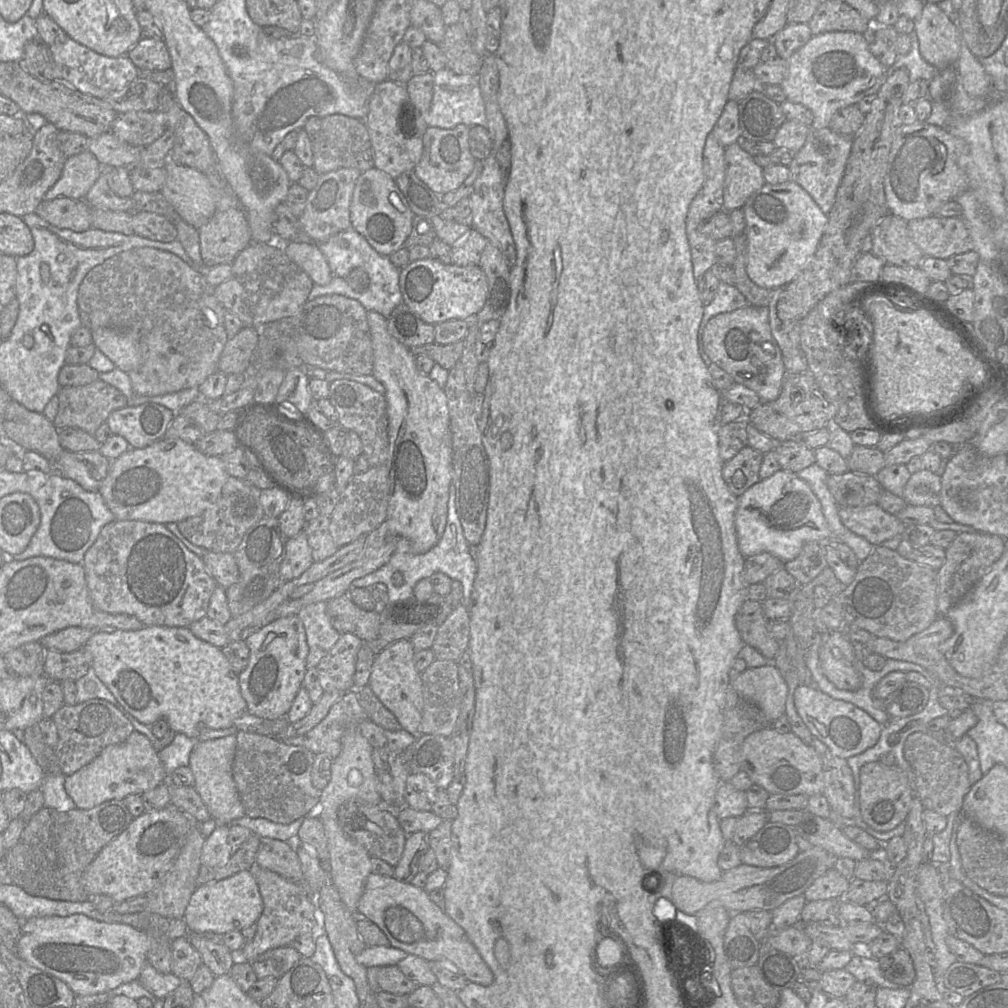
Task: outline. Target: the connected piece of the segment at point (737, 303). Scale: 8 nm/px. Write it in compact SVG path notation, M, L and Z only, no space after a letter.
M720 281L717 292L709 304L705 304L703 317L698 329L698 348L704 363L709 367L711 359L706 354L703 345L703 333L707 322L720 313L731 312L750 305L734 284Z

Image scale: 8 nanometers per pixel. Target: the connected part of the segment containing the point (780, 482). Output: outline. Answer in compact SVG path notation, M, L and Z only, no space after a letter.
M783 469L738 497L734 523L738 548L744 558L768 552L786 563L796 558L807 542L830 542L830 529L818 498L796 473Z

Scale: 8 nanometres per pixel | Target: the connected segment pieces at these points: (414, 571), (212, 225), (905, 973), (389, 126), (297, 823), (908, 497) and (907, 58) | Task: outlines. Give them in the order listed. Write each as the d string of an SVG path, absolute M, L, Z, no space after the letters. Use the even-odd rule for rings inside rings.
M452 482L449 487L447 523L439 542L424 554L413 554L410 542L406 538L400 538L388 563L362 578L355 579L351 583L350 589L369 588L376 583L384 583L388 588L389 603L396 603L413 598L417 582L423 578L431 577L436 572L442 572L452 580L457 580L462 584L463 598L461 603L468 607L476 578L477 565L463 534L461 521L456 510L456 488ZM395 572L403 574L404 582L401 586L396 586L393 582L392 577Z
M241 207L217 211L205 225L197 230L202 261L208 268L220 264L232 264L238 254L252 242L251 230Z
M902 947L878 959L881 971L890 982L901 987L909 987L915 980L913 961Z
M389 79L377 83L369 101L369 112L365 119L371 144L374 150L374 167L386 172L394 180L405 171L414 170L423 153L423 140L420 136L407 133L403 128L402 117L408 104L406 83L396 83Z
M245 815L244 817L232 820L230 825L239 825L248 828L262 840L276 839L285 842L291 837L298 835L303 820L304 818L298 818L290 824L283 825L265 818L250 818Z
M922 469L911 474L904 487L903 499L907 505L940 506L941 476Z
M911 32L908 34L911 39L911 48L906 55L897 55L895 62L889 68L890 71L898 69L906 69L909 74L910 82L916 80L930 81L937 74L938 69L933 65L926 62L919 51L919 41L916 33Z

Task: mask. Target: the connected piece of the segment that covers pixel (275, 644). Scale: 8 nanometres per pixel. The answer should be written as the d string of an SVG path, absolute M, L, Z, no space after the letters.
M298 615L277 618L251 634L245 642L250 657L246 668L239 673L239 685L247 711L270 720L287 715L307 671L309 647L303 622Z

